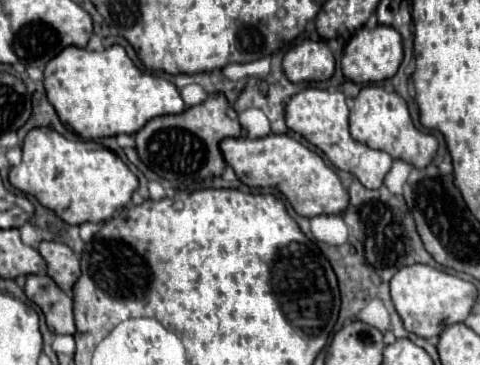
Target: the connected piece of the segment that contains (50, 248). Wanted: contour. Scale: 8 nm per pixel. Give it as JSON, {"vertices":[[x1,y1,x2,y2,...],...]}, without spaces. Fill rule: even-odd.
{"vertices":[[41,241,39,253,47,261,47,275,65,293,69,293,81,275,79,259,75,257,75,253,65,243,57,243,57,241]]}

